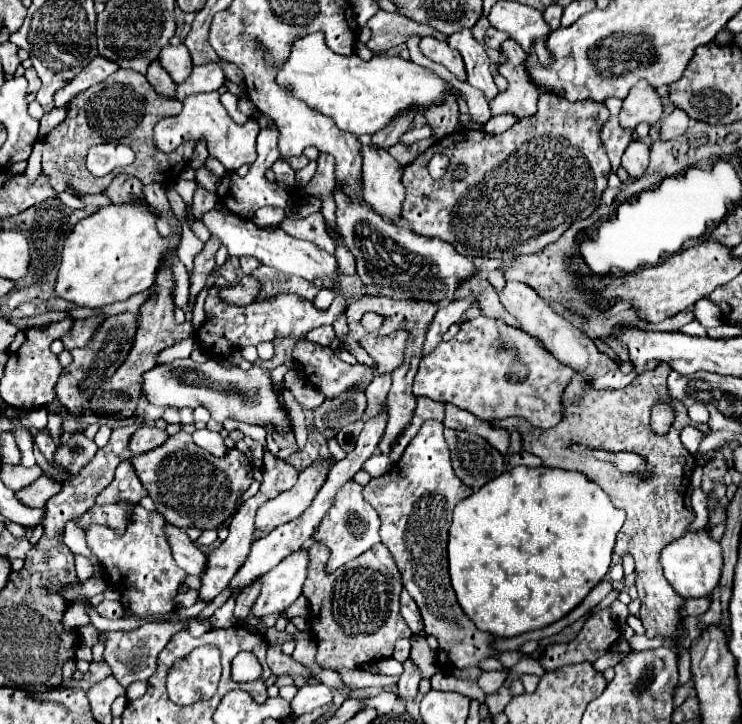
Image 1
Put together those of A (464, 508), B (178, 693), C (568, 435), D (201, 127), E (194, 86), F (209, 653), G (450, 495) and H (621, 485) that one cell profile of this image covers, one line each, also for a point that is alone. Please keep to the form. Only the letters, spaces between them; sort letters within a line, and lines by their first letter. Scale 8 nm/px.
A
B F
C H
D
E
G

